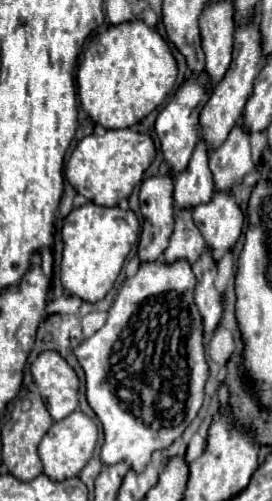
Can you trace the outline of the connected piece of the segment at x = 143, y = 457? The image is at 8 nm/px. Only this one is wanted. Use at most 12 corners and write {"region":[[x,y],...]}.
{"region":[[188,260],[142,262],[74,350],[104,464],[142,472],[208,380]]}

